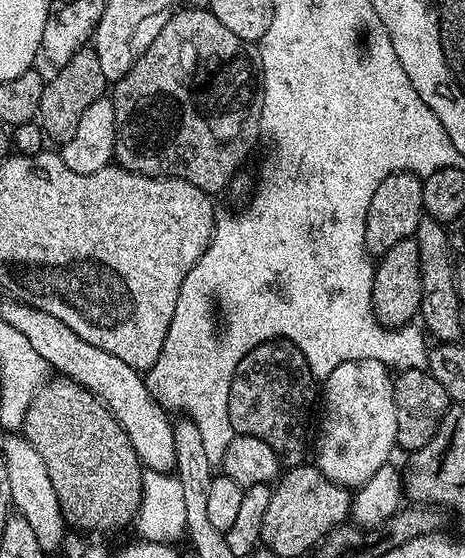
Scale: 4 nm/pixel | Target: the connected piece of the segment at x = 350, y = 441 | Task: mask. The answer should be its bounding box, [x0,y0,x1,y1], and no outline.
[316,359,396,487]

